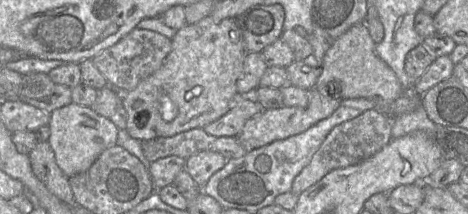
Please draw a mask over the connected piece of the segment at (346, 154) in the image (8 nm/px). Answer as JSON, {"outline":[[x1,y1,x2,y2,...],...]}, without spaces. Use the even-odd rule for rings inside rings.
{"outline":[[376,109,366,110,359,116,335,126,315,152,310,163,295,177,290,192,299,196,330,171,356,165,371,158,385,147,391,139,392,122]]}

